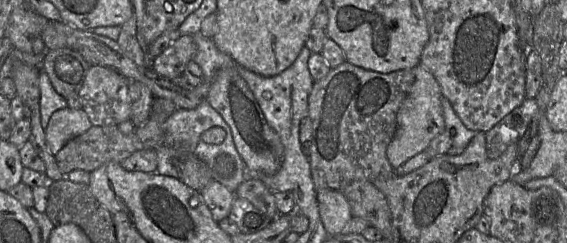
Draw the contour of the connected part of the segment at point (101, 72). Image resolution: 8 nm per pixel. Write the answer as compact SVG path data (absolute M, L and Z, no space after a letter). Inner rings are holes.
M89 67L78 98L92 125L118 126L131 120L129 81L112 68Z

